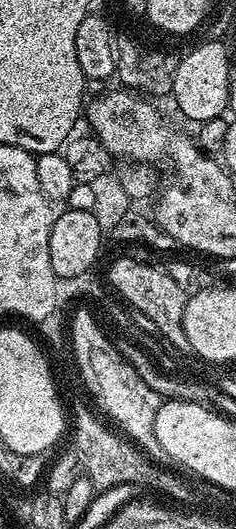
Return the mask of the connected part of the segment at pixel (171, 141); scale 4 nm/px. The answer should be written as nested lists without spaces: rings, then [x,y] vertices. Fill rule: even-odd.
[[[117,88],[101,98],[96,98],[86,110],[86,122],[92,125],[91,133],[101,142],[109,153],[120,160],[161,164],[173,162],[180,166],[183,162],[205,161],[206,155],[195,141],[184,134],[171,130],[166,123],[160,122],[160,114],[151,106],[147,97],[127,88]]]

